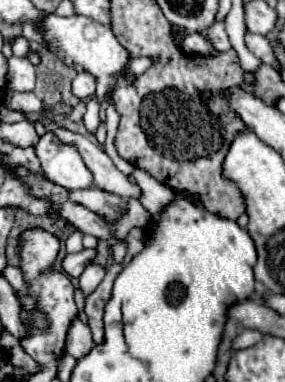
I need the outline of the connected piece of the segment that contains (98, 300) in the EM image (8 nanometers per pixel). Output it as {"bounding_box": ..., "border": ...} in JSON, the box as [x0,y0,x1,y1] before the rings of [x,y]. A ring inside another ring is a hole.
{"bounding_box":[86,264,122,344],"border":[[[112,264],[112,268],[108,268],[108,272],[106,272],[104,280],[100,282],[100,286],[96,288],[96,292],[86,298],[88,326],[95,344],[100,344],[104,340],[104,308],[106,308],[108,300],[112,298],[112,284],[114,284],[116,276],[120,274],[120,270],[122,270],[120,264]]]}

